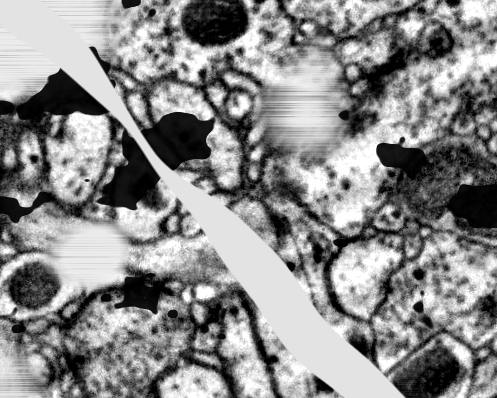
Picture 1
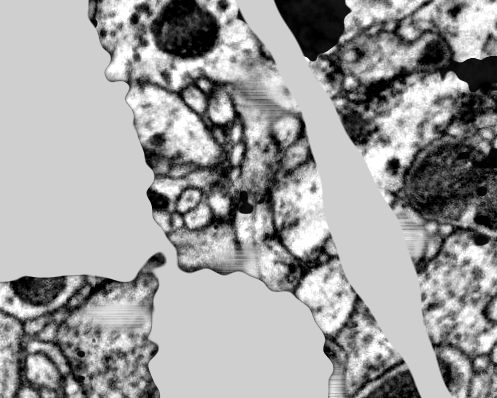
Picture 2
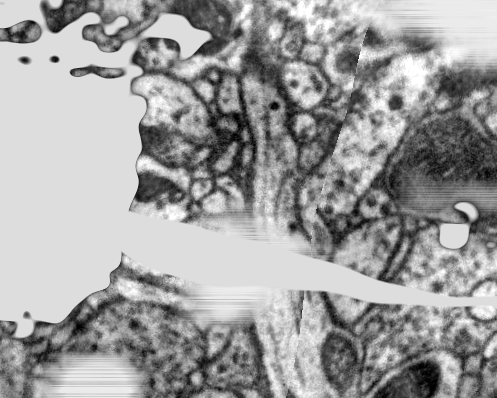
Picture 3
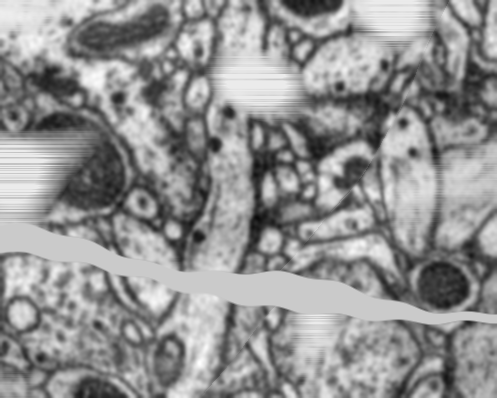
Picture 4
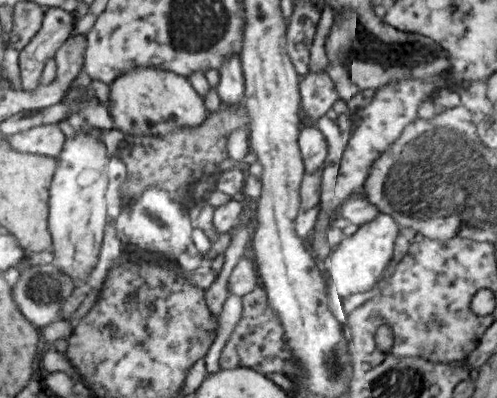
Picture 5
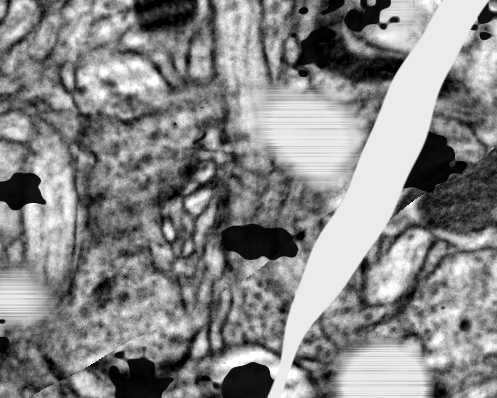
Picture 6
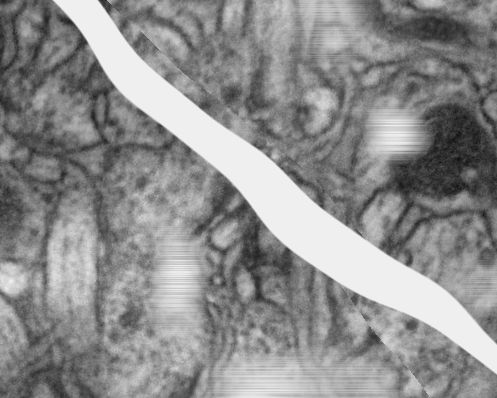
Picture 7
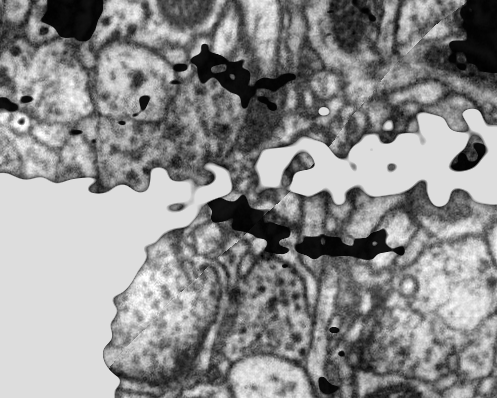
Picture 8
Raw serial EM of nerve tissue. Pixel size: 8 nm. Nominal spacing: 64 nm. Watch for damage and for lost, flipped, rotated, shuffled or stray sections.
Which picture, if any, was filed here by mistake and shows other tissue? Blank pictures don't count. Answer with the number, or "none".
none

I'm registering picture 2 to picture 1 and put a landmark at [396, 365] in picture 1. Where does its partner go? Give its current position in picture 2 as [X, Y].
[367, 385]

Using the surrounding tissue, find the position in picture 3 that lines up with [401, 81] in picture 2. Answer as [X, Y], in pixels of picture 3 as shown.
[391, 59]

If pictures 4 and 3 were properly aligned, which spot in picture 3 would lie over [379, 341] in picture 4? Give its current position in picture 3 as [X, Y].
[99, 346]

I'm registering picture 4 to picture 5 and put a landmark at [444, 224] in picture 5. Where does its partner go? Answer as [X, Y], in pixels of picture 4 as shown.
[63, 210]

